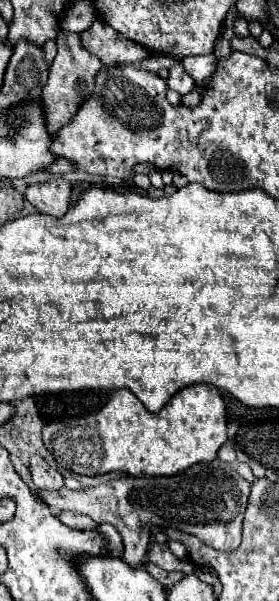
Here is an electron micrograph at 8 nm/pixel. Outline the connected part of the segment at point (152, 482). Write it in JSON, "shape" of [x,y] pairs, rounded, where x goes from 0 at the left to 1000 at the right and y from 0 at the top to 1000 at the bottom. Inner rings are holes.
{"shape":[[[763,764],[756,770],[699,770],[670,784],[613,794],[427,794],[412,800],[254,817],[140,814],[133,830],[190,850],[269,850],[319,857],[348,874],[398,870],[441,894],[441,933],[498,943],[527,917],[527,897],[556,877],[627,877],[713,894],[778,917],[842,917],[864,903],[864,867],[885,844],[900,804],[885,804],[828,770]],[[455,857],[491,857],[491,874],[455,874]]]}

